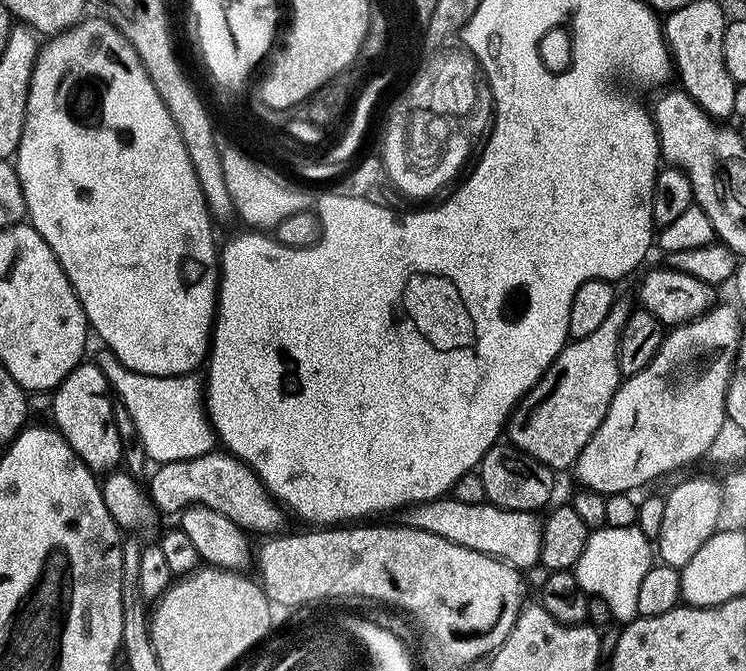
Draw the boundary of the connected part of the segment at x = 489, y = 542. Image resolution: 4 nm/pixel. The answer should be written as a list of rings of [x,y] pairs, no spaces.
[[[455,496],[409,505],[398,514],[399,523],[403,527],[426,530],[447,541],[458,542],[467,549],[478,550],[478,554],[504,560],[517,570],[537,567],[541,563],[543,523],[537,518],[533,512],[508,511],[487,502],[466,503]]]

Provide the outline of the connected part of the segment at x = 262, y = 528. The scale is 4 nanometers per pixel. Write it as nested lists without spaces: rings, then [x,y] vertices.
[[[213,450],[202,454],[198,458],[179,460],[169,464],[159,465],[157,472],[152,476],[152,488],[150,487],[150,500],[157,509],[164,512],[179,513],[185,506],[201,504],[210,510],[218,510],[218,514],[226,514],[230,522],[247,530],[249,533],[264,532],[260,534],[276,534],[281,531],[286,512],[278,503],[275,496],[269,492],[268,487],[257,478],[256,472],[244,461],[224,450]]]

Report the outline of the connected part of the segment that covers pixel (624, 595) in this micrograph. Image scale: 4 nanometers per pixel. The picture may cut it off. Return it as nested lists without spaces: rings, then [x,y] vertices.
[[[638,526],[612,527],[595,529],[589,535],[582,556],[575,564],[574,573],[584,593],[592,598],[597,596],[612,611],[614,619],[627,622],[638,615],[638,590],[642,587],[642,578],[646,578],[652,569],[654,544]]]

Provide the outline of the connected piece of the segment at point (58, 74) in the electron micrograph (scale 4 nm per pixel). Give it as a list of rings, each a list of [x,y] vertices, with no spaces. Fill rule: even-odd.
[[[96,14],[90,16],[60,35],[51,37],[45,43],[48,45],[45,48],[43,45],[36,54],[26,98],[22,138],[14,157],[14,167],[27,208],[26,216],[36,233],[48,243],[48,249],[58,258],[84,308],[91,331],[104,339],[105,346],[125,364],[123,367],[130,372],[141,372],[144,376],[186,376],[195,373],[195,368],[205,363],[212,339],[212,325],[216,322],[220,264],[218,243],[212,237],[213,217],[204,203],[200,183],[178,128],[174,126],[174,118],[170,118],[170,110],[166,110],[158,90],[154,90],[154,82],[150,82],[150,74],[146,74],[138,54],[109,20]]]

